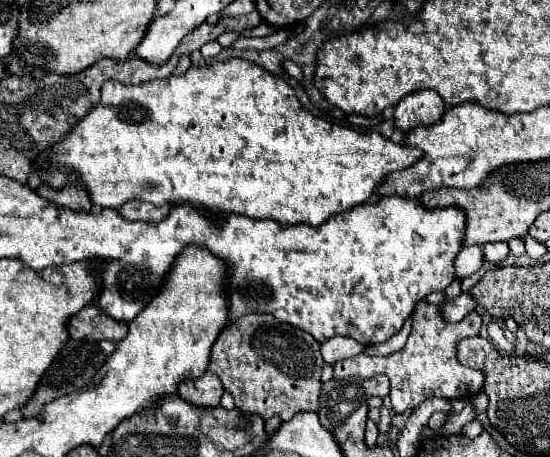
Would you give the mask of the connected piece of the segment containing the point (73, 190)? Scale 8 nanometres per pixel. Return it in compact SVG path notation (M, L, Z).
M75 181L75 183L64 187L59 192L53 191L45 185L36 188L35 192L60 207L83 209L83 211L89 211L93 207L91 199L87 197L87 189L79 181Z

